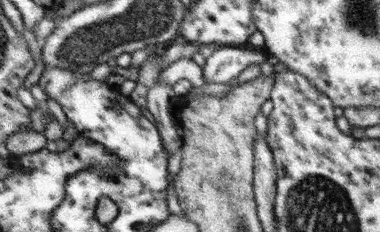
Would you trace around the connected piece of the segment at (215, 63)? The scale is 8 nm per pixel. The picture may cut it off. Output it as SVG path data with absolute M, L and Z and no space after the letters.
M220 47L205 58L202 72L206 82L222 84L236 78L250 64L259 65L265 60L267 57L255 48Z

